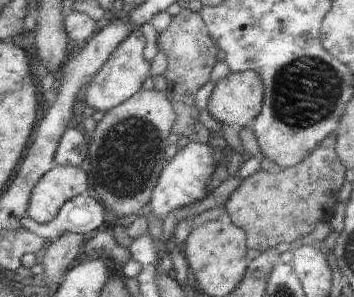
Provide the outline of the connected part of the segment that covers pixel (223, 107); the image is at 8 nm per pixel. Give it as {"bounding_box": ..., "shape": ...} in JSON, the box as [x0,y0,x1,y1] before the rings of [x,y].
{"bounding_box":[207,70,264,129],"shape":[[[254,70],[231,72],[214,84],[207,109],[219,122],[249,129],[250,122],[261,110],[263,99],[264,86]]]}

